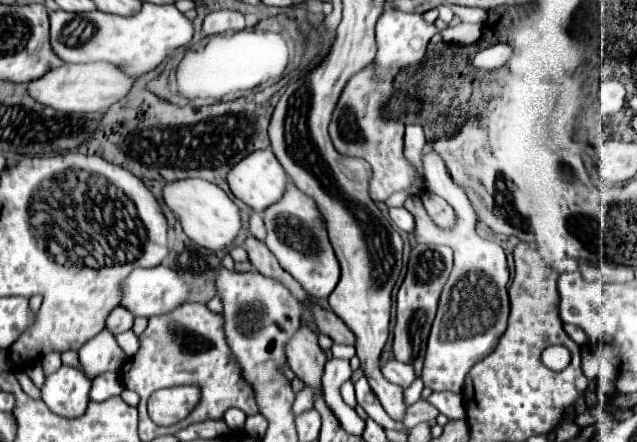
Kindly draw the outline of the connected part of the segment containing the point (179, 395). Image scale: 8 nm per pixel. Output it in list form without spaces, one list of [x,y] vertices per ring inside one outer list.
[[[191,385],[167,387],[153,393],[147,410],[151,419],[159,426],[169,426],[185,419],[199,401],[199,389]]]

